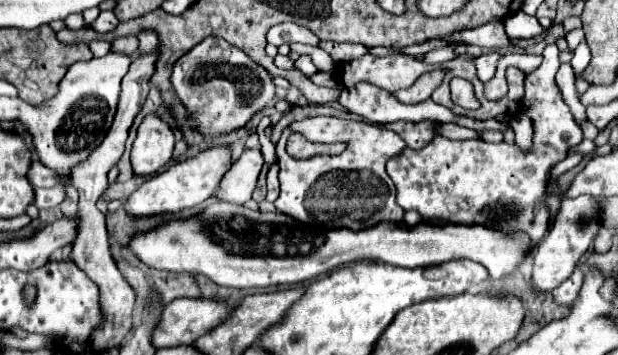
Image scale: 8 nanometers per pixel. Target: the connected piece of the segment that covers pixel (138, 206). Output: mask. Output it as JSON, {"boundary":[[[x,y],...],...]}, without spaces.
{"boundary":[[[211,147],[201,151],[197,157],[171,165],[167,171],[157,173],[147,179],[135,193],[131,193],[125,201],[125,211],[131,217],[151,217],[163,213],[179,213],[183,209],[191,209],[205,199],[213,197],[213,191],[219,187],[221,177],[231,167],[231,151],[229,147]]]}

